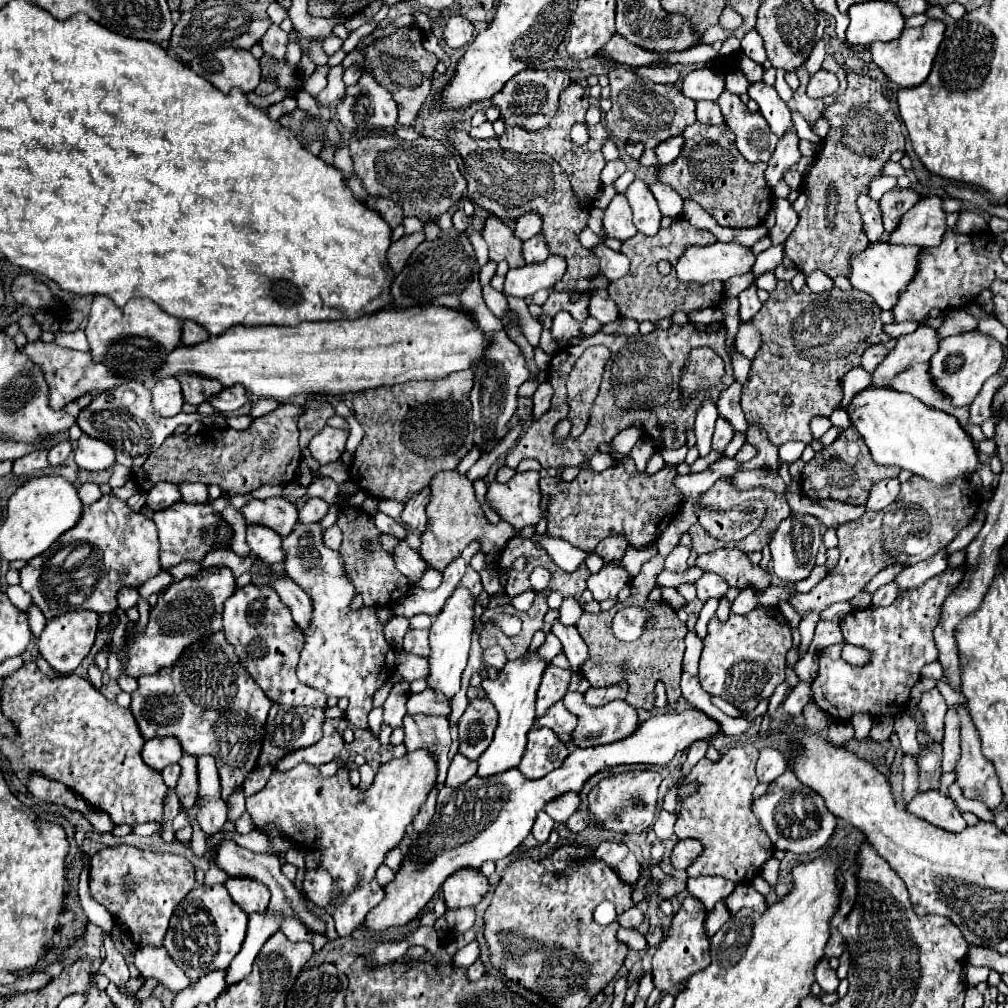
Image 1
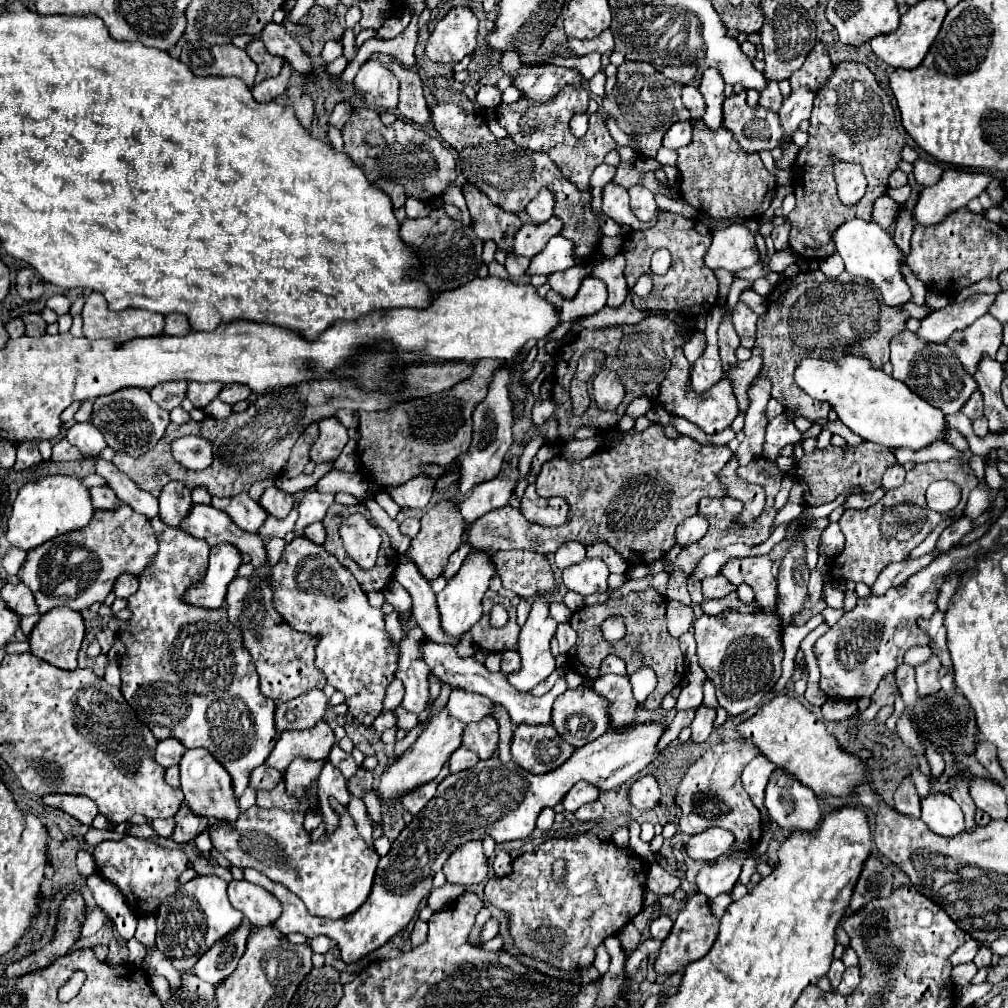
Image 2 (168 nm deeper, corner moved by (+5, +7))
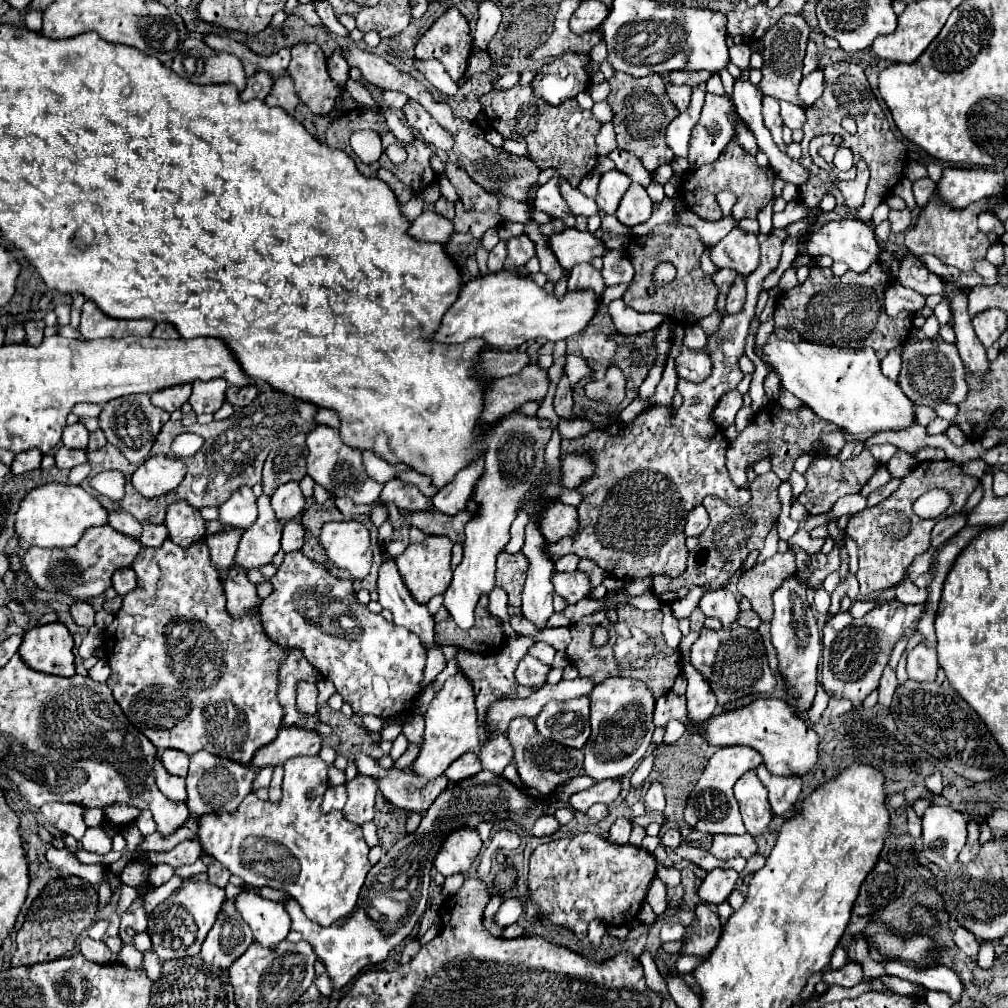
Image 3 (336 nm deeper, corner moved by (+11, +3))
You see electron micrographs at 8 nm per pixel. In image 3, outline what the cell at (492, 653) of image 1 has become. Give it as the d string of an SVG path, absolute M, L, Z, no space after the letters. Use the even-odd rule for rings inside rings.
M525 656L517 666L517 682L521 686L541 688L547 682L549 670L551 670L549 664L543 664L541 660L537 660L533 656Z

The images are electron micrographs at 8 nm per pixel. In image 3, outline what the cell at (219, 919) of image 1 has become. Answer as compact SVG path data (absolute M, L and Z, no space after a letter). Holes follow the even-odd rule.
M185 880L181 888L177 888L165 902L161 902L149 914L149 928L147 928L147 934L151 936L153 942L153 950L159 954L161 962L199 954L205 936L213 926L213 918L217 918L217 910L221 910L223 900L225 900L223 888L213 886L211 882Z

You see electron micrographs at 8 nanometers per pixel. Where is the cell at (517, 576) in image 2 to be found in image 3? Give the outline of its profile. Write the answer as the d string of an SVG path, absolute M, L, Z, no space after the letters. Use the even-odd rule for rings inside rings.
M501 552L497 558L497 586L503 588L509 596L509 604L521 604L521 590L525 584L525 572L529 562L525 562L523 554L507 554Z

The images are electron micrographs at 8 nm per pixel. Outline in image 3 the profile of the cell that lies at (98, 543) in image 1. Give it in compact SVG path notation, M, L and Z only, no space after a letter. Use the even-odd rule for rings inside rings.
M95 526L93 530L87 530L77 546L73 550L45 550L45 548L29 548L23 556L23 566L31 580L41 590L59 590L79 598L95 598L103 594L111 586L111 576L119 568L131 566L133 558L139 554L143 546L139 542L133 542L133 538L123 538L123 534L117 534L111 530L111 526Z

